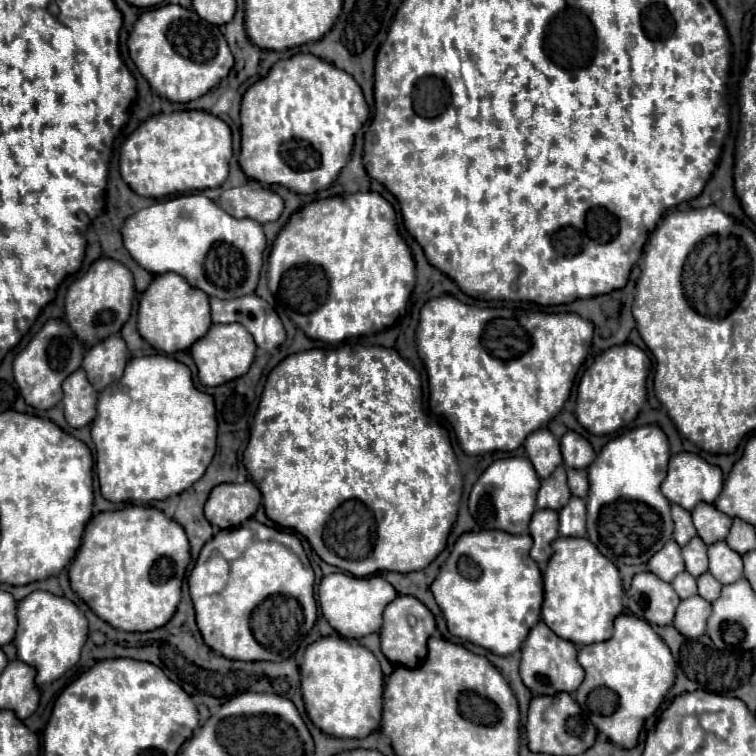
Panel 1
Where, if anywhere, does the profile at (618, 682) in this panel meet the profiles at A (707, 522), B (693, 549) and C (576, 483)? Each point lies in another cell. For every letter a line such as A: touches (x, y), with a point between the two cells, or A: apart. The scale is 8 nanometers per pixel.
A: apart
B: apart
C: apart

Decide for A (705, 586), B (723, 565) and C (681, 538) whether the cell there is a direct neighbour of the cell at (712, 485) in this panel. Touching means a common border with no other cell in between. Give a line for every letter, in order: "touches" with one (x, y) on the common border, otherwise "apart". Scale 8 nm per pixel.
A: apart
B: apart
C: touches (681, 506)

